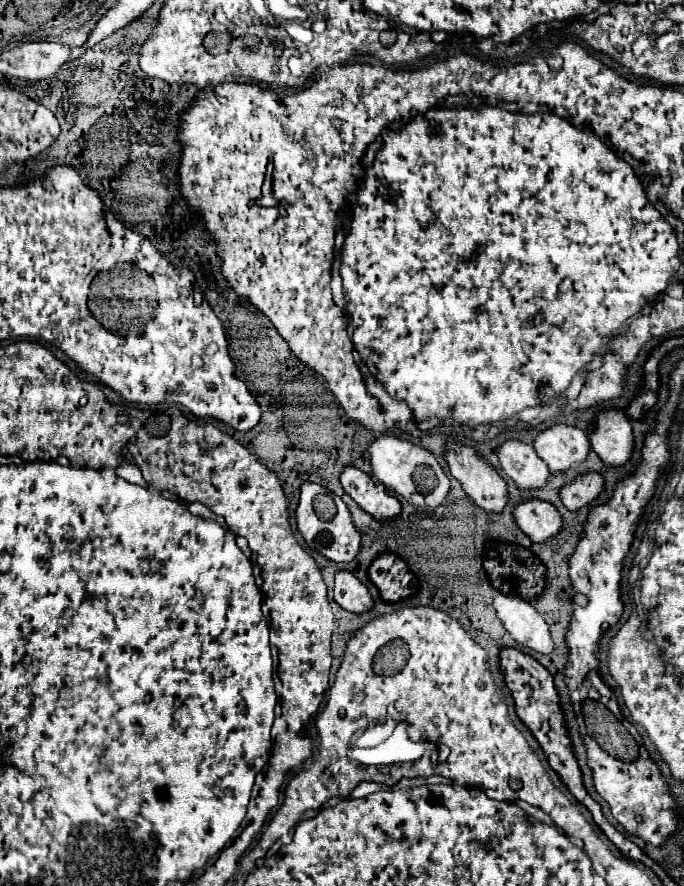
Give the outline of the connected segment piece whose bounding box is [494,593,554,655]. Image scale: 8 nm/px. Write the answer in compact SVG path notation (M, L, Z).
M496 593L494 607L496 607L500 621L504 623L506 631L512 635L514 641L518 641L524 647L530 647L536 653L550 655L554 651L548 625L538 615L534 605L514 595Z

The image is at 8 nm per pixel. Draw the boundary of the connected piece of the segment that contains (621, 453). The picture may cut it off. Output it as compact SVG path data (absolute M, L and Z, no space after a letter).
M604 411L596 419L596 429L588 433L592 449L608 467L620 467L632 457L632 427L622 411Z

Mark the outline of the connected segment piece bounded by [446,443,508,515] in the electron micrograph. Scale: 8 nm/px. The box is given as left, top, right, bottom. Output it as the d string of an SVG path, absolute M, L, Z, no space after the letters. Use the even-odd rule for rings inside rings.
M448 445L446 461L450 475L462 483L464 493L486 513L500 515L508 503L506 481L496 473L488 461L480 459L472 447Z

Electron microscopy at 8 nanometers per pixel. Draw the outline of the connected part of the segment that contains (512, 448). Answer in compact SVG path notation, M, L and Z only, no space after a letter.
M506 441L498 451L498 459L502 471L516 481L518 489L542 489L552 479L546 463L536 455L534 447L526 443Z

